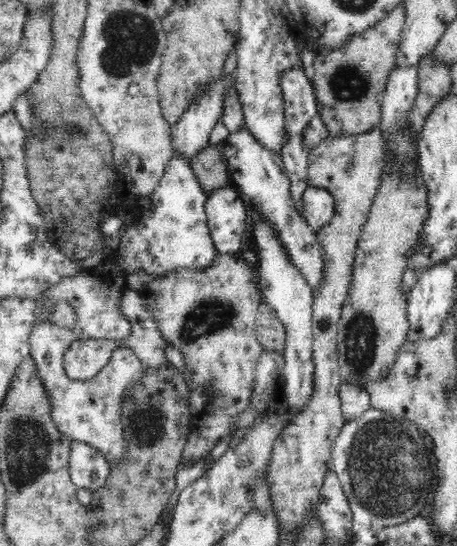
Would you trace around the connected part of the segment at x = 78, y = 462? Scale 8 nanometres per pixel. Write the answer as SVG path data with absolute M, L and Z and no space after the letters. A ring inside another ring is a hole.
M74 441L70 446L69 460L70 478L77 489L94 492L106 485L112 467L99 451L87 443Z

